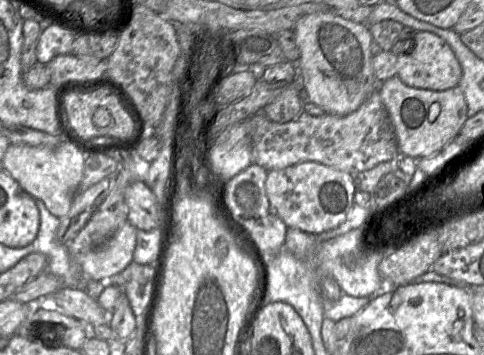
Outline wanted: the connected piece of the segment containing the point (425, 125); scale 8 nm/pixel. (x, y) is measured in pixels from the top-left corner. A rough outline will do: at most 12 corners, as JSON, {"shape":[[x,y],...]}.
{"shape":[[379,82],[399,152],[430,157],[468,119],[459,85]]}

